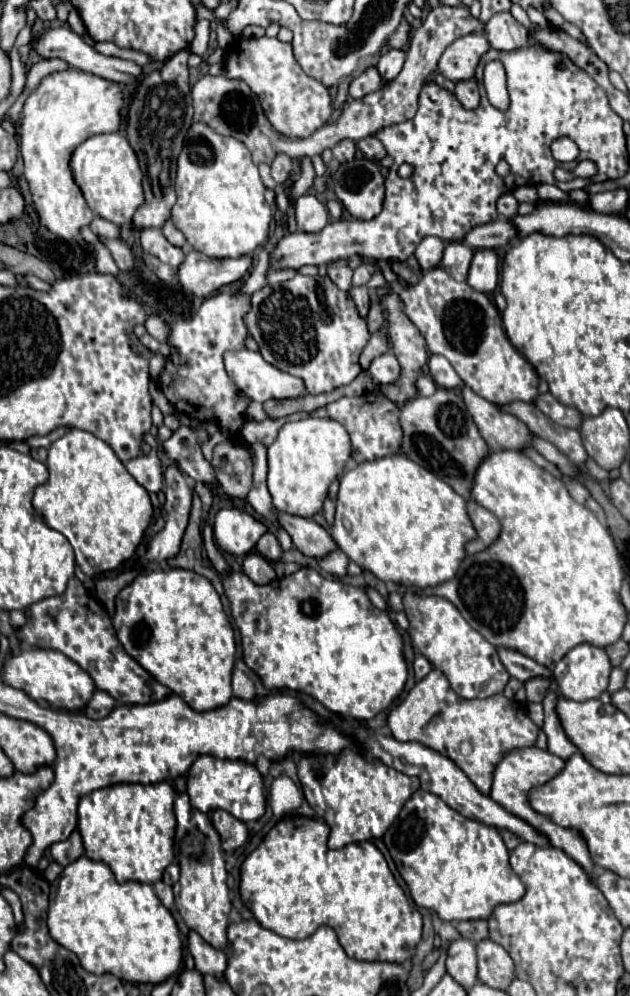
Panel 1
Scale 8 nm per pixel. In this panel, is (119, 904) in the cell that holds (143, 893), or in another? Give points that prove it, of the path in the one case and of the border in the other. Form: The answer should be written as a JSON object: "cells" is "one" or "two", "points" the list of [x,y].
{"cells":"one","points":[[134,888],[124,888]]}

